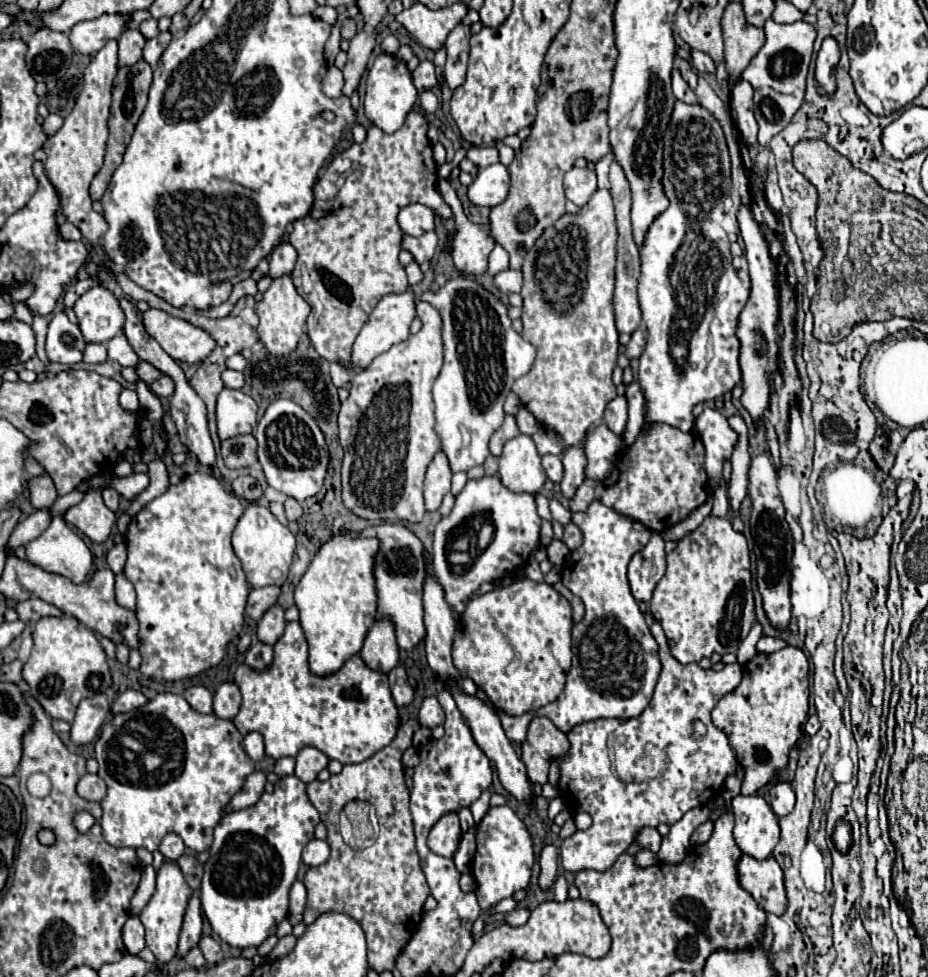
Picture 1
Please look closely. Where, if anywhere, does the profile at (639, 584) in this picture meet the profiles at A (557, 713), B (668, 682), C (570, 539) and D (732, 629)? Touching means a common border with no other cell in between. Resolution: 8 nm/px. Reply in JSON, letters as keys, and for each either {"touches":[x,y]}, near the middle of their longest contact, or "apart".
{"A":{"touches":[628,565]},"B":"apart","C":"apart","D":{"touches":[660,579]}}

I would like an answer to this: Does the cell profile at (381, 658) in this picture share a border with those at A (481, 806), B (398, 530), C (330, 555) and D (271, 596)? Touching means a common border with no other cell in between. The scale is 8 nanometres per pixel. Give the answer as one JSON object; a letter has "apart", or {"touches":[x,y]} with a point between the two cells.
{"A":"apart","B":{"touches":[394,628]},"C":{"touches":[366,634]},"D":"apart"}

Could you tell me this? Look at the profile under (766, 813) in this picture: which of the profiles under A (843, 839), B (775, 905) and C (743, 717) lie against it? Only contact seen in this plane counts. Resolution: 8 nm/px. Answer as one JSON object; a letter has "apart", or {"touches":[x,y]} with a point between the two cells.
{"A":"apart","B":{"touches":[756,858]},"C":{"touches":[747,796]}}

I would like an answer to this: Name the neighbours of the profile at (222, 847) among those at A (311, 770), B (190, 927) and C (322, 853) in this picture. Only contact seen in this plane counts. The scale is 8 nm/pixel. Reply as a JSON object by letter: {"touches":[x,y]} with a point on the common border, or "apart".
{"A":{"touches":[299,778]},"B":{"touches":[200,904]},"C":{"touches":[303,848]}}

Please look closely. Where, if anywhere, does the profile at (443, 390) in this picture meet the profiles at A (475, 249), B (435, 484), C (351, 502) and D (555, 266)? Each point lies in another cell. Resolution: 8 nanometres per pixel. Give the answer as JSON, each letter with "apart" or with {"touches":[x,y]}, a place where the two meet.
{"A":{"touches":[468,273]},"B":{"touches":[447,460]},"C":{"touches":[440,369]},"D":{"touches":[532,363]}}

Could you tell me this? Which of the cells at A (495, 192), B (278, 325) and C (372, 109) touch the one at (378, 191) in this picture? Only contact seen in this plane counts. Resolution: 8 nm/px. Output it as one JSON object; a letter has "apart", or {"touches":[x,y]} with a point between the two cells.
{"A":"apart","B":{"touches":[304,298]},"C":{"touches":[399,128]}}

